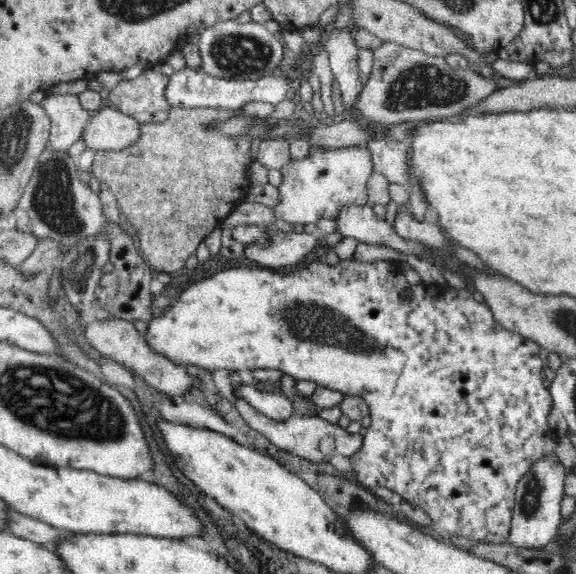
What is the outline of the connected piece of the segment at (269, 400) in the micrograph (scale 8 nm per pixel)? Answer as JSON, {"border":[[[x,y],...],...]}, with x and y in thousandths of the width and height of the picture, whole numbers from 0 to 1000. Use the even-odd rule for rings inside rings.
{"border":[[[420,666],[405,685],[411,693],[422,693],[457,726],[469,728],[472,733],[493,735],[516,721],[510,704],[497,688],[481,681],[451,681],[444,676],[444,666],[439,671]]]}

